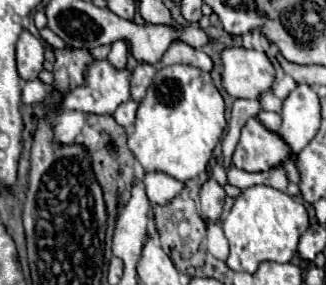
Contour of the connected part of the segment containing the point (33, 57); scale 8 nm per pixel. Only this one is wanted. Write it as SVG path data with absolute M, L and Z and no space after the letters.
M23 30L17 40L17 70L23 80L37 78L43 70L43 44L29 30Z

